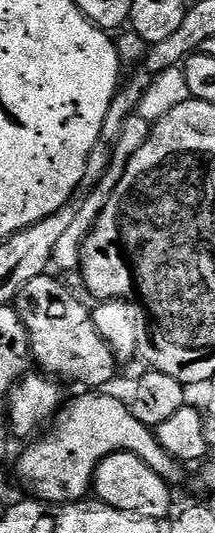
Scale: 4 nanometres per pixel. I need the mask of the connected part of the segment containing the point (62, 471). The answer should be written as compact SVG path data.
M109 391L85 392L89 393L75 398L70 405L68 402L56 414L51 425L53 430L46 437L38 436L36 440L29 443L34 443L34 445L27 446L22 451L21 458L17 461L17 473L25 480L26 487L33 492L30 494L36 500L46 503L72 503L86 500L90 496L93 487L93 476L99 467L99 463L103 459L107 459L107 455L112 453L130 453L139 459L143 459L143 463L147 463L147 467L151 467L151 471L155 471L161 478L170 483L176 483L180 479L181 469L183 469L182 462L178 461L176 457L172 457L165 450L159 443L156 432L150 426L139 423L139 419L135 419L132 408L126 402L124 405L119 398L105 393Z

